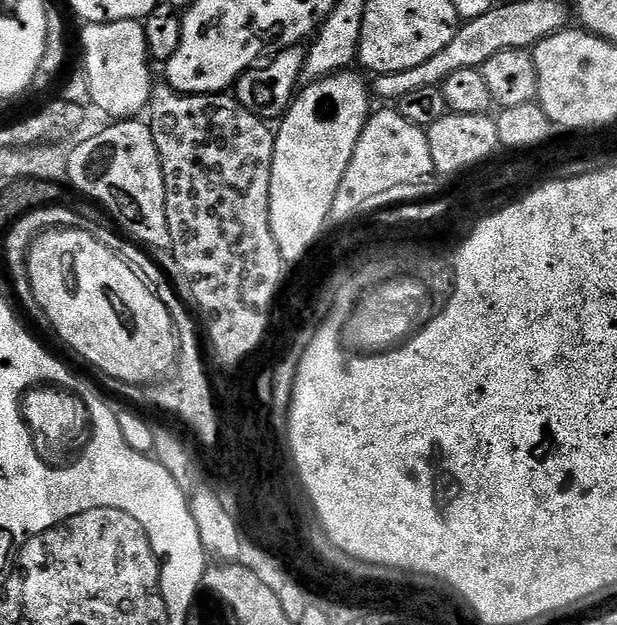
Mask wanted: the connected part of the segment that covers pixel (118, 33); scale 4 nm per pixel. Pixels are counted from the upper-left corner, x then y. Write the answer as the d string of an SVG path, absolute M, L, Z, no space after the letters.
M123 20L122 22L110 22L109 24L83 25L80 32L80 48L84 51L84 65L82 71L88 78L92 108L101 108L106 115L112 116L113 121L136 118L147 109L148 101L152 99L154 79L148 69L150 57L146 46L146 34L143 23L139 20Z

